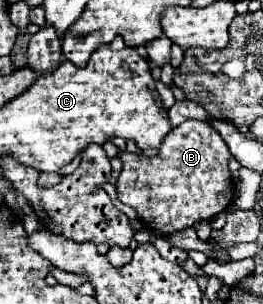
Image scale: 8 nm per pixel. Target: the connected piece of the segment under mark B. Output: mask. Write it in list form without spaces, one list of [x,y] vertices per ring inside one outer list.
[[[188,119],[166,135],[156,157],[118,151],[118,159],[124,165],[116,183],[118,199],[134,207],[144,227],[154,233],[170,235],[188,229],[196,221],[212,219],[216,213],[232,205],[234,185],[228,171],[230,157],[228,145],[218,131],[206,121]]]

